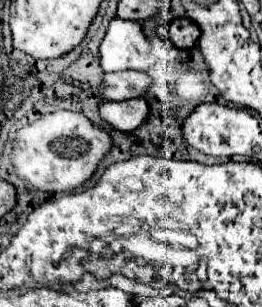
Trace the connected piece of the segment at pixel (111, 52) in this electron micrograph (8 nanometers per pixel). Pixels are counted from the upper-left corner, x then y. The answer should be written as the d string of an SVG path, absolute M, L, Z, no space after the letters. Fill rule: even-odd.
M113 19L109 23L107 35L99 47L103 71L147 71L155 65L151 45L143 35L143 29L137 21ZM149 65L149 67L137 67Z

